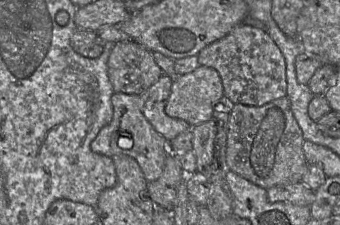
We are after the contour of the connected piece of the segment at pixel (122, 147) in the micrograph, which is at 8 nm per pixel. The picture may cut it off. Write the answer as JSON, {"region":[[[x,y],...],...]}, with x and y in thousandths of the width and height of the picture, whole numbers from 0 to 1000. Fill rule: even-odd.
{"region":[[[335,409],[326,458],[329,533],[291,582],[268,636],[268,667],[326,702],[338,689],[376,689],[403,716],[435,809],[462,800],[479,764],[485,711],[500,680],[497,627],[429,529],[421,502],[421,440],[412,422]]]}

